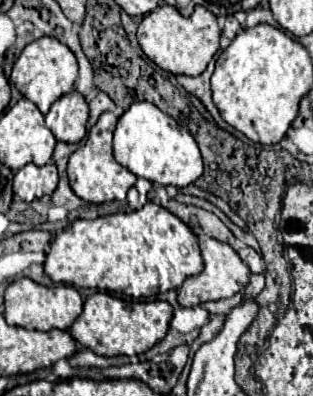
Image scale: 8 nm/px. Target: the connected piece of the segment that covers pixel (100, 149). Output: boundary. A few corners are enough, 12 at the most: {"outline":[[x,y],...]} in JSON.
{"outline":[[102,113],[68,161],[88,203],[124,201],[136,175],[116,163],[118,117]]}

